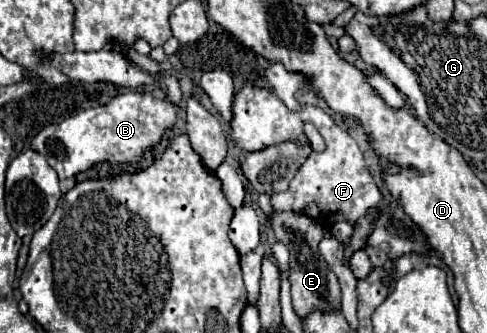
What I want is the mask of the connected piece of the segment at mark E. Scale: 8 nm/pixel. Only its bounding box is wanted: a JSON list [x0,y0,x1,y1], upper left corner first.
[267,213,341,317]

